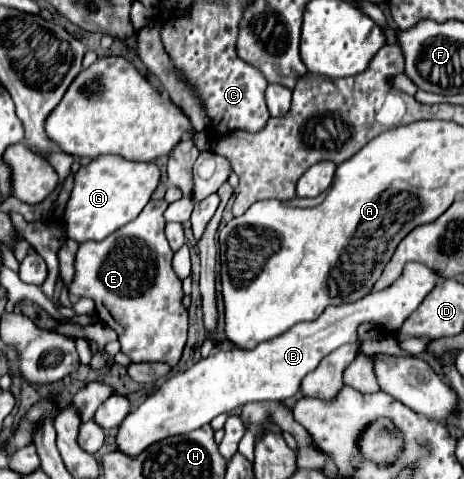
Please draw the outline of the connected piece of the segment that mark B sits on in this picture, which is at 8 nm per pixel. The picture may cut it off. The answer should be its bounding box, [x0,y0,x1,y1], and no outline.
[115,263,439,457]

